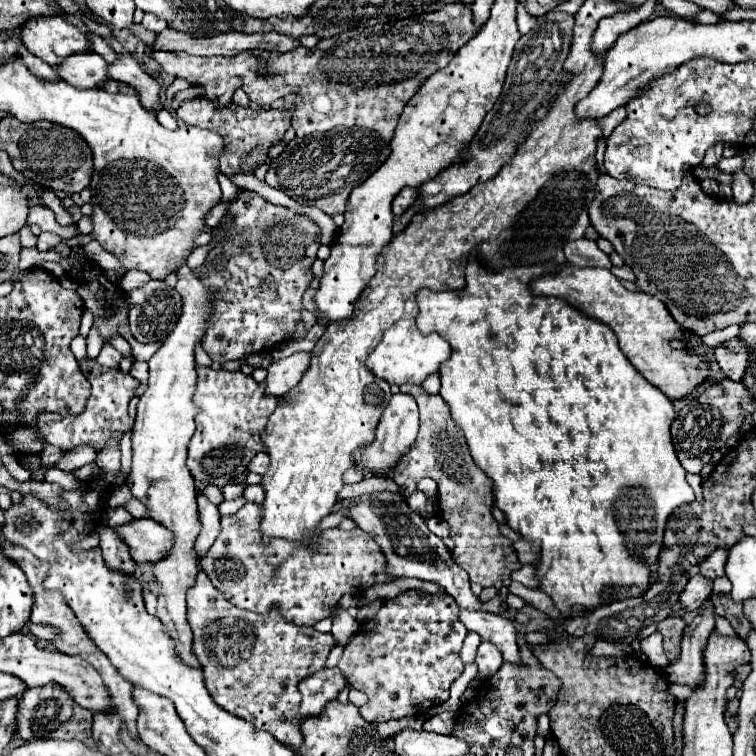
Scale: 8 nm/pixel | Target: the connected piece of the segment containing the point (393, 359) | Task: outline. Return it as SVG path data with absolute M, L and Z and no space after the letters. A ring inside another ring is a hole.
M404 319L392 325L386 333L384 339L378 343L378 347L368 355L366 367L386 383L394 385L404 385L404 383L414 383L420 385L428 375L436 373L440 365L450 357L450 345L444 341L438 333L430 333L422 337L422 333L416 327L414 319Z

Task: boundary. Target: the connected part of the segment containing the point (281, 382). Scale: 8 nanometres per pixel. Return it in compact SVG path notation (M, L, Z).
M294 353L286 359L272 361L266 377L266 393L276 397L288 393L294 385L298 385L300 377L306 373L308 367L310 367L310 353Z

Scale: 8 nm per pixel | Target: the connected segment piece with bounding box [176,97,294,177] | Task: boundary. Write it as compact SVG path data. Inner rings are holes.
M196 97L190 101L182 101L180 107L176 109L176 117L182 119L188 125L200 127L200 129L210 129L216 131L218 135L222 135L224 139L224 151L220 157L220 171L226 177L232 177L236 173L240 173L240 165L244 161L244 157L250 155L252 149L268 149L274 141L280 141L290 125L290 115L294 109L290 109L288 113L280 111L280 109L270 109L270 111L252 111L250 107L240 107L236 103L230 103L226 107L216 107L212 101L208 101L206 97Z

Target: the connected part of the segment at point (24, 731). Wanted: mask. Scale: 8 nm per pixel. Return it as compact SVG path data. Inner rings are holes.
M42 685L26 689L20 699L18 731L16 735L24 741L42 739L46 733L60 727L72 715L74 699L60 685Z

